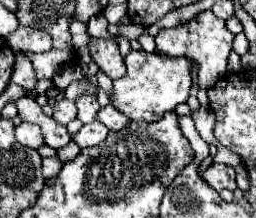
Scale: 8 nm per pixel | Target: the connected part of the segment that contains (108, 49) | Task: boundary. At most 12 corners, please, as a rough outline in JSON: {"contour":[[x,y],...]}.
{"contour":[[91,39],[89,51],[109,79],[125,75],[115,41]]}

